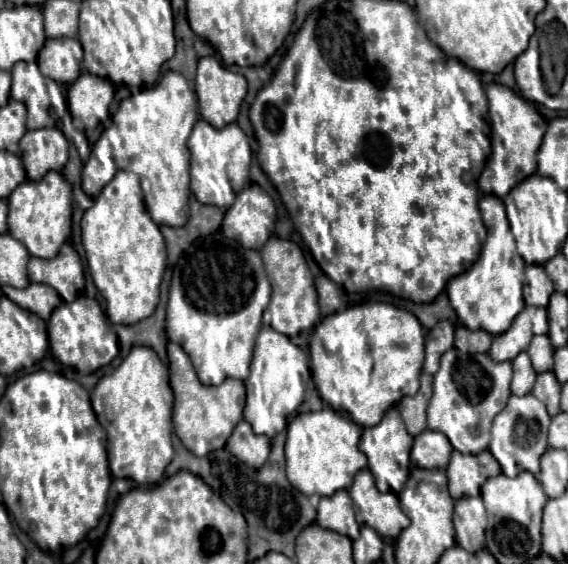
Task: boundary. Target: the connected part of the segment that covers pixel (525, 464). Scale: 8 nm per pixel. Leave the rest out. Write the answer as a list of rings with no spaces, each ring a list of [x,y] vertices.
[[[531,393],[517,397],[511,395],[505,409],[493,419],[491,427],[491,443],[489,451],[499,461],[503,473],[507,477],[515,477],[521,471],[531,471],[533,475],[539,473],[539,459],[547,451],[547,427],[551,417],[545,411],[545,405]]]

